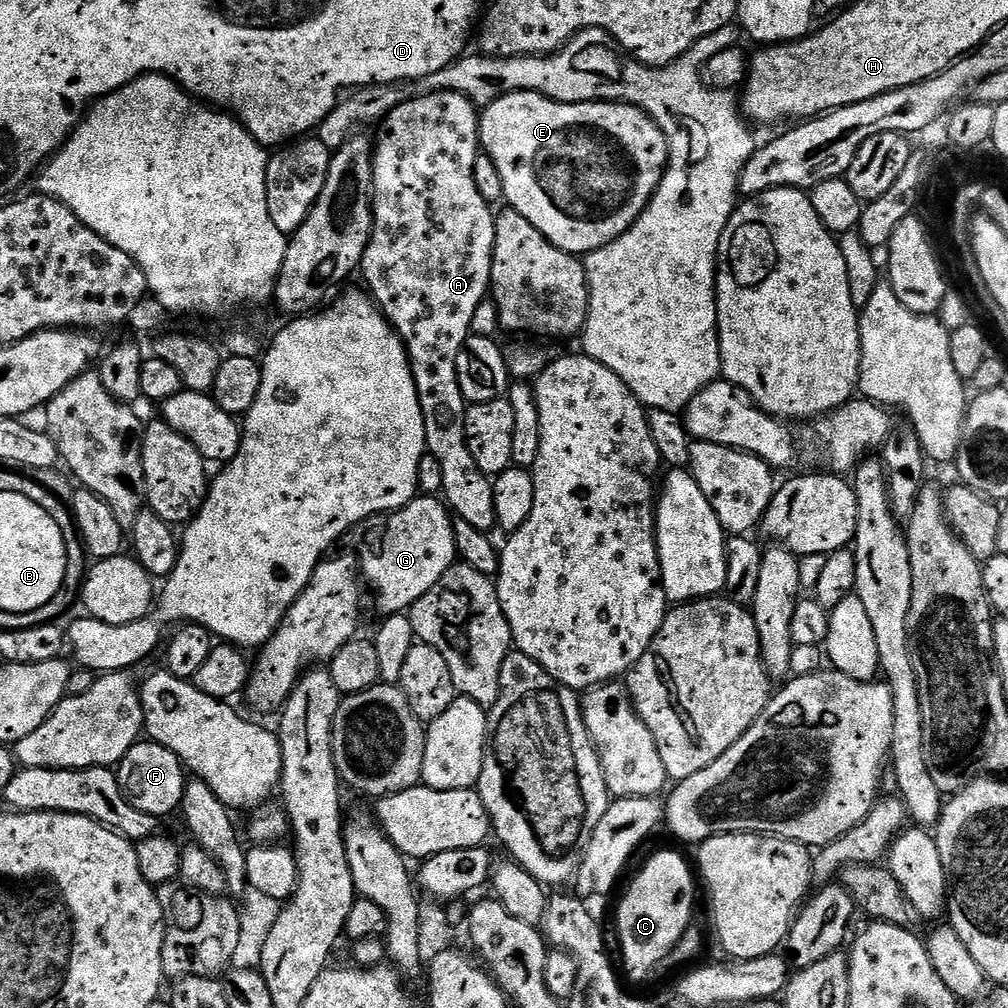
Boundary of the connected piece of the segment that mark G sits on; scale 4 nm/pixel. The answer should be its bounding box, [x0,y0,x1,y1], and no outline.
[347,494,457,613]

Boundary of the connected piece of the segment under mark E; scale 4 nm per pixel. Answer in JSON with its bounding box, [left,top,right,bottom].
[480,92,668,258]

